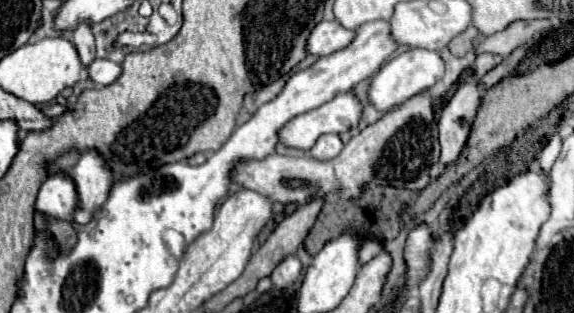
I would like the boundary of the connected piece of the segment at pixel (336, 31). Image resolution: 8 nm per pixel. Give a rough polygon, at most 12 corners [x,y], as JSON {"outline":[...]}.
{"outline":[[323,20],[307,40],[307,52],[327,56],[347,48],[355,30]]}

